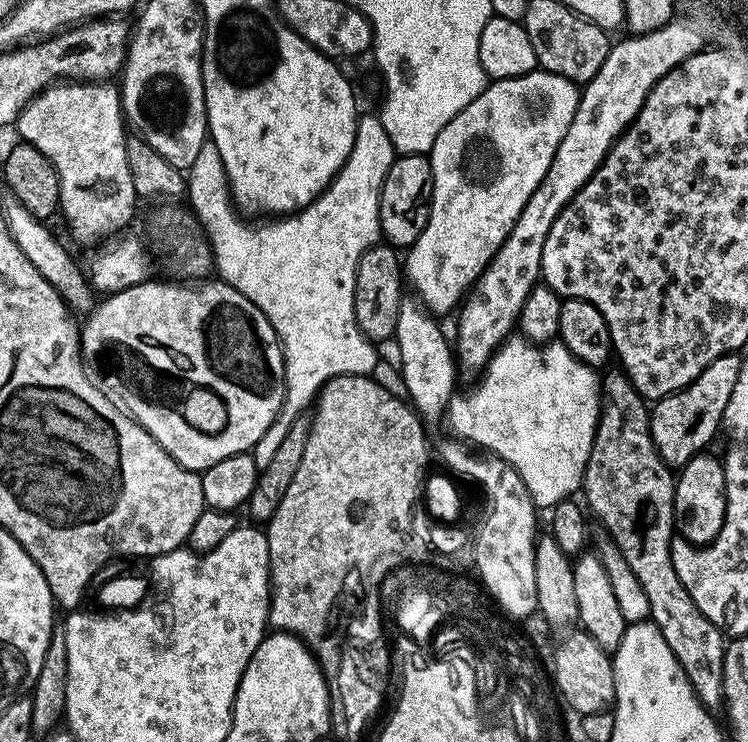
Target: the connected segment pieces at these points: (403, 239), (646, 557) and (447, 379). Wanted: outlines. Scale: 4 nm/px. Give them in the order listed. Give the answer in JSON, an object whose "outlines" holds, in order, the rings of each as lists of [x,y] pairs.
{"outlines":[[[[397,155],[382,182],[380,195],[380,234],[397,250],[411,248],[414,241],[426,230],[432,205],[432,161],[427,155]]],[[[609,367],[603,373],[600,382],[600,417],[596,423],[594,442],[590,450],[590,458],[584,467],[582,496],[588,499],[586,508],[593,517],[600,519],[603,531],[622,550],[622,558],[626,558],[630,570],[634,570],[634,578],[638,578],[642,590],[646,590],[646,602],[651,623],[658,626],[662,638],[666,638],[666,646],[674,650],[674,658],[682,666],[690,686],[696,696],[704,703],[705,708],[716,710],[724,703],[724,650],[725,633],[714,626],[694,606],[686,586],[674,571],[670,558],[670,542],[674,535],[674,494],[676,482],[673,469],[658,454],[650,434],[650,404],[640,395],[640,391],[630,382],[628,373],[619,367]]],[[[408,294],[401,299],[394,337],[394,345],[400,351],[400,360],[404,363],[400,368],[400,376],[404,379],[405,390],[408,391],[407,399],[425,422],[436,420],[439,416],[441,419],[448,411],[448,401],[457,391],[458,365],[454,348],[449,337],[448,340],[444,337],[444,332],[436,320],[439,319],[415,295]]]]}

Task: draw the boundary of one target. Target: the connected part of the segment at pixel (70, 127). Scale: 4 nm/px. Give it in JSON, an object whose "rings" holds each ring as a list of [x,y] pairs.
{"rings":[[[54,83],[25,105],[14,123],[15,130],[23,143],[33,144],[56,168],[60,183],[59,211],[64,212],[68,219],[68,228],[74,239],[96,246],[127,229],[124,227],[136,212],[138,197],[134,190],[134,178],[130,178],[130,166],[126,166],[128,136],[124,110],[120,106],[120,89],[115,83]]]}

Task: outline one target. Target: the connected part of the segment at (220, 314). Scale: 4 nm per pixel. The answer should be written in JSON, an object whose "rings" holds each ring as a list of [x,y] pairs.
{"rings":[[[149,278],[143,284],[135,284],[126,290],[113,292],[107,298],[101,299],[104,301],[101,304],[99,301],[93,307],[90,315],[85,319],[89,320],[83,321],[80,330],[80,356],[84,359],[85,368],[91,370],[92,379],[97,382],[103,381],[103,370],[94,368],[96,360],[112,355],[112,360],[116,363],[116,372],[121,380],[119,403],[126,406],[128,415],[156,439],[158,446],[162,446],[166,454],[175,458],[183,468],[198,473],[204,473],[215,463],[222,462],[223,459],[230,458],[232,455],[247,453],[255,448],[258,438],[262,438],[262,434],[270,430],[284,401],[284,351],[274,326],[270,326],[266,314],[262,314],[262,310],[258,310],[258,306],[254,306],[250,298],[238,294],[238,290],[234,290],[229,284],[215,283],[204,284],[201,288],[187,288],[184,284],[159,284],[155,278]]]}

